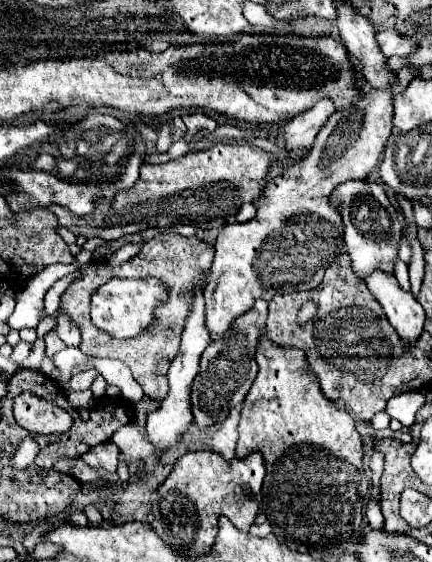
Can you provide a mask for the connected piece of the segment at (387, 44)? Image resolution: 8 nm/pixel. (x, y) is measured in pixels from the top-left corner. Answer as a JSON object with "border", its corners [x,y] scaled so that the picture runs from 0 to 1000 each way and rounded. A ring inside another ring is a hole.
{"border":[[[898,52],[870,62],[880,87],[894,101],[907,98],[926,98],[926,101],[944,101],[954,98],[954,91],[963,91],[963,77],[954,77],[954,69],[944,69],[940,62],[926,62],[917,52]]]}

